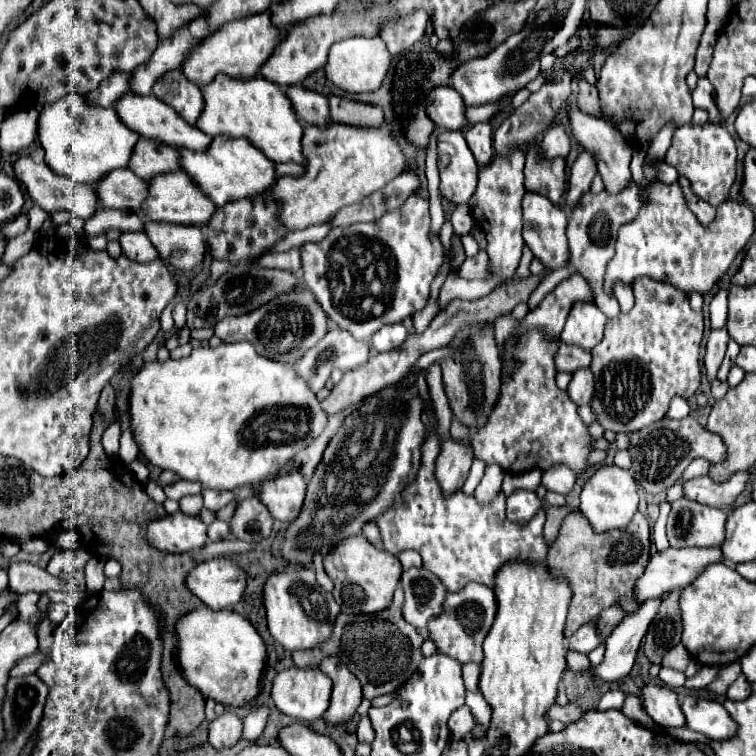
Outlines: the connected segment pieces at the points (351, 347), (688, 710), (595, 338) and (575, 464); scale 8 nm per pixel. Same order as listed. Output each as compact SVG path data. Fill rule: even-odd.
M333 328L319 342L319 346L307 350L307 354L293 368L309 382L311 390L319 392L329 380L333 368L345 372L355 370L357 366L367 362L369 356L371 356L369 344L355 340L351 334L347 334L347 330Z
M685 696L681 710L685 714L685 726L689 730L705 734L711 740L727 740L737 730L737 724L731 720L727 710L715 700Z
M575 304L559 338L563 344L593 350L603 338L605 322L607 318L595 304Z
M507 316L497 318L495 326L495 342L499 350L499 358L503 362L503 378L501 378L501 400L497 402L487 426L483 426L479 432L473 434L473 452L475 458L483 460L485 464L499 464L505 472L519 474L527 470L549 470L557 464L565 464L571 468L577 476L583 476L589 470L589 454L593 452L595 438L589 434L587 426L581 422L577 406L567 398L563 390L557 388L555 376L555 354L561 346L559 338L551 338L545 334L543 328L527 328L525 332L519 332L519 320ZM513 338L513 346L509 348L507 342Z

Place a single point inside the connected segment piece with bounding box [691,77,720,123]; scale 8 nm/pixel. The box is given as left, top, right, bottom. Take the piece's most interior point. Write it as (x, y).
(703, 96)

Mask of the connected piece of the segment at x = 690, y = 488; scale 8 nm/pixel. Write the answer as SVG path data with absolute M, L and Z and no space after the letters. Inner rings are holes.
M749 470L745 472L735 472L727 482L711 482L709 476L695 478L687 482L685 488L685 498L703 502L707 506L719 506L721 510L733 510L735 498L745 490L749 482Z

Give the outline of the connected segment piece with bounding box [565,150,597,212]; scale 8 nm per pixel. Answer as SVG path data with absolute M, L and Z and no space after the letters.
M583 150L577 158L577 162L571 166L571 176L569 176L569 192L565 196L565 208L567 212L577 204L581 194L589 192L591 180L597 174L595 158L591 156L589 150Z

